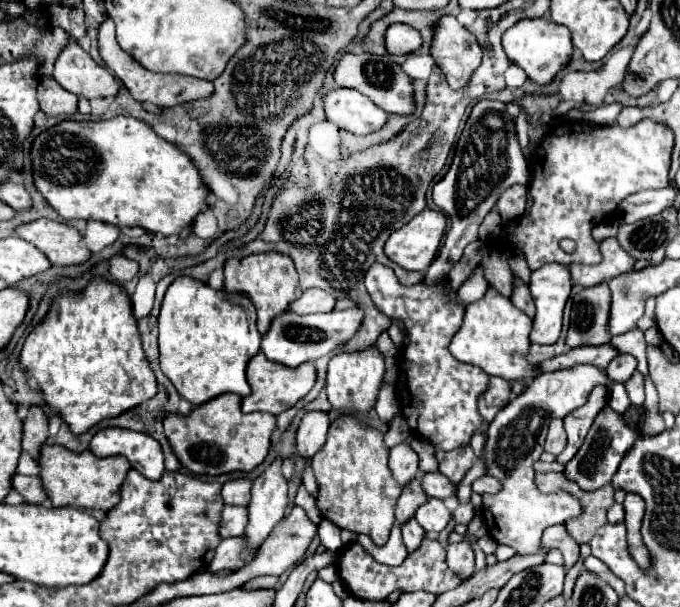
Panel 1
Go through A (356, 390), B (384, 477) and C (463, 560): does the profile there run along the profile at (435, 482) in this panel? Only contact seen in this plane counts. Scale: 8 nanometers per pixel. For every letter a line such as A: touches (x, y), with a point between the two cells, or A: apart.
A: apart
B: apart
C: apart

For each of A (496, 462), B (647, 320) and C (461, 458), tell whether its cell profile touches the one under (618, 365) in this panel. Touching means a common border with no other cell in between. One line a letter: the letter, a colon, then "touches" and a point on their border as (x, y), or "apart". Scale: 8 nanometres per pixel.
A: touches (606, 375)
B: apart
C: apart

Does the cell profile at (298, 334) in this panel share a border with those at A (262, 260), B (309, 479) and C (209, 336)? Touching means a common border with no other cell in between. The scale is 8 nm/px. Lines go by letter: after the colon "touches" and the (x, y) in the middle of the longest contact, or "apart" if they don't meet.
A: touches (273, 318)
B: apart
C: touches (260, 342)

